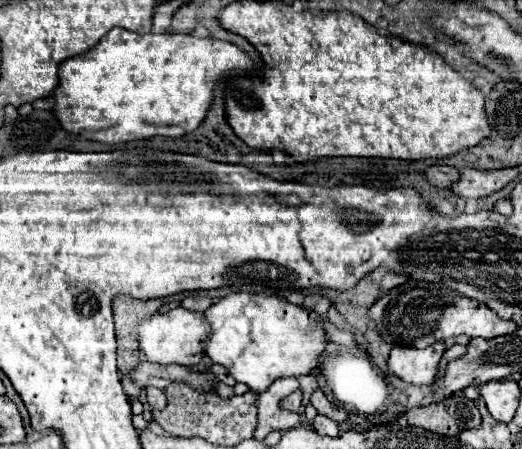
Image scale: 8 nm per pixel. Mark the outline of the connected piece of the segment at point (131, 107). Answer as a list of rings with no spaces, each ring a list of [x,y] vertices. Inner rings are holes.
[[[117,26],[117,28],[109,30],[109,32],[99,40],[99,44],[97,44],[95,48],[91,48],[89,52],[85,52],[85,54],[81,54],[81,56],[69,58],[69,60],[65,60],[65,62],[61,64],[61,68],[59,68],[59,86],[57,86],[55,92],[53,92],[53,96],[55,96],[55,116],[61,120],[61,126],[63,126],[65,130],[69,130],[69,132],[73,132],[73,134],[81,134],[81,136],[89,140],[106,144],[123,143],[141,139],[146,140],[152,138],[157,132],[175,138],[182,137],[185,134],[189,134],[189,132],[193,132],[193,130],[197,130],[197,128],[203,124],[203,120],[205,120],[205,116],[207,116],[207,112],[209,112],[209,108],[211,108],[211,104],[213,104],[215,84],[217,84],[223,76],[249,74],[249,72],[253,72],[253,64],[255,64],[255,62],[253,62],[239,46],[235,46],[235,44],[231,44],[231,42],[225,42],[225,40],[197,38],[197,36],[191,36],[191,34],[169,34],[169,32],[165,32],[165,34],[137,34],[137,32],[131,32],[131,30],[125,30],[125,28],[119,28],[119,26]],[[133,120],[141,120],[141,122],[147,123],[133,125]],[[152,124],[171,127],[169,130],[165,130],[164,128],[157,129],[156,126]]]

